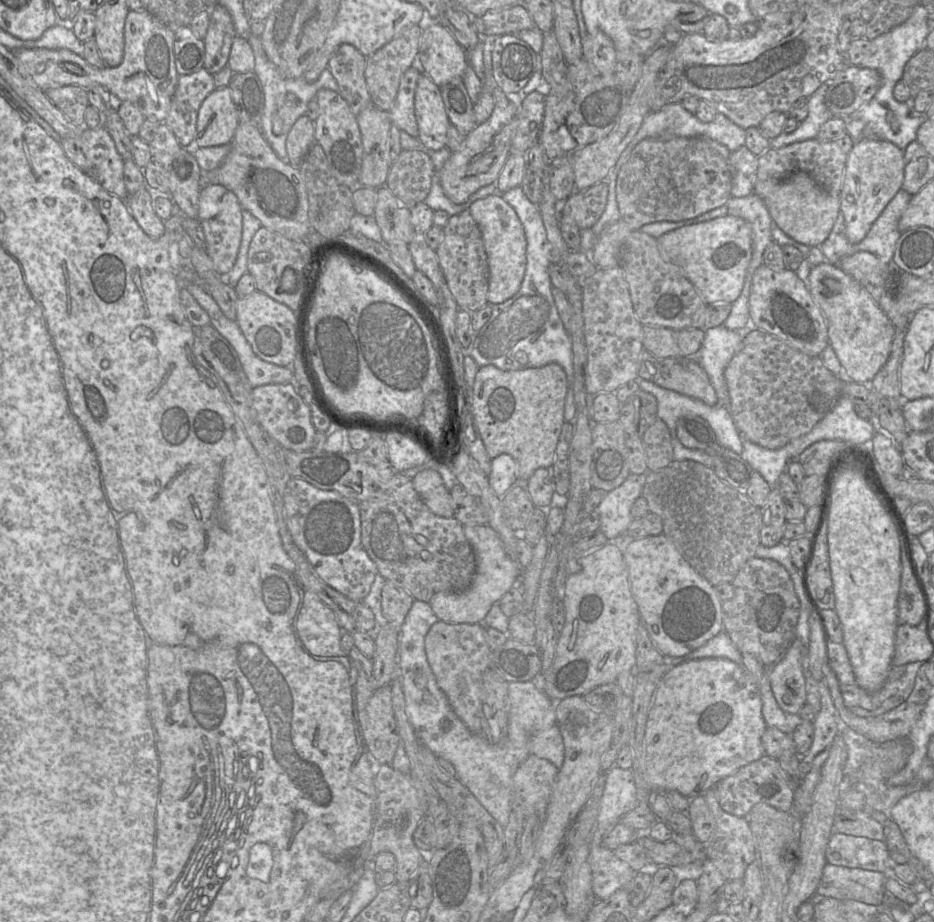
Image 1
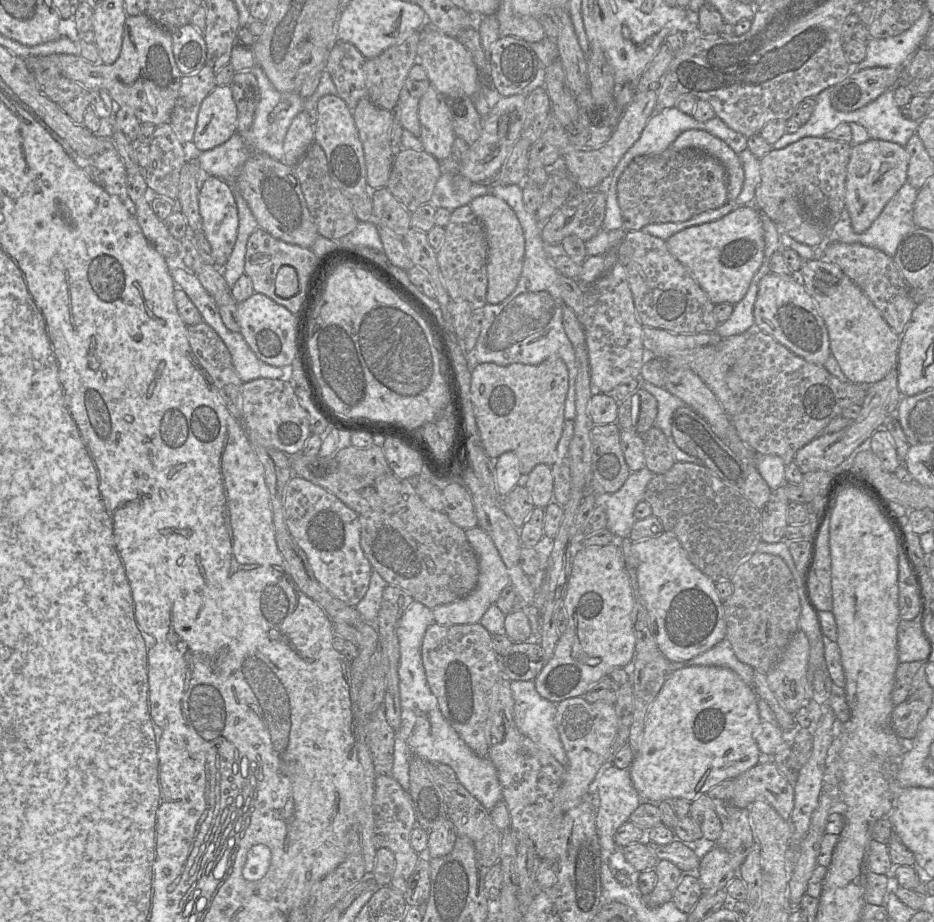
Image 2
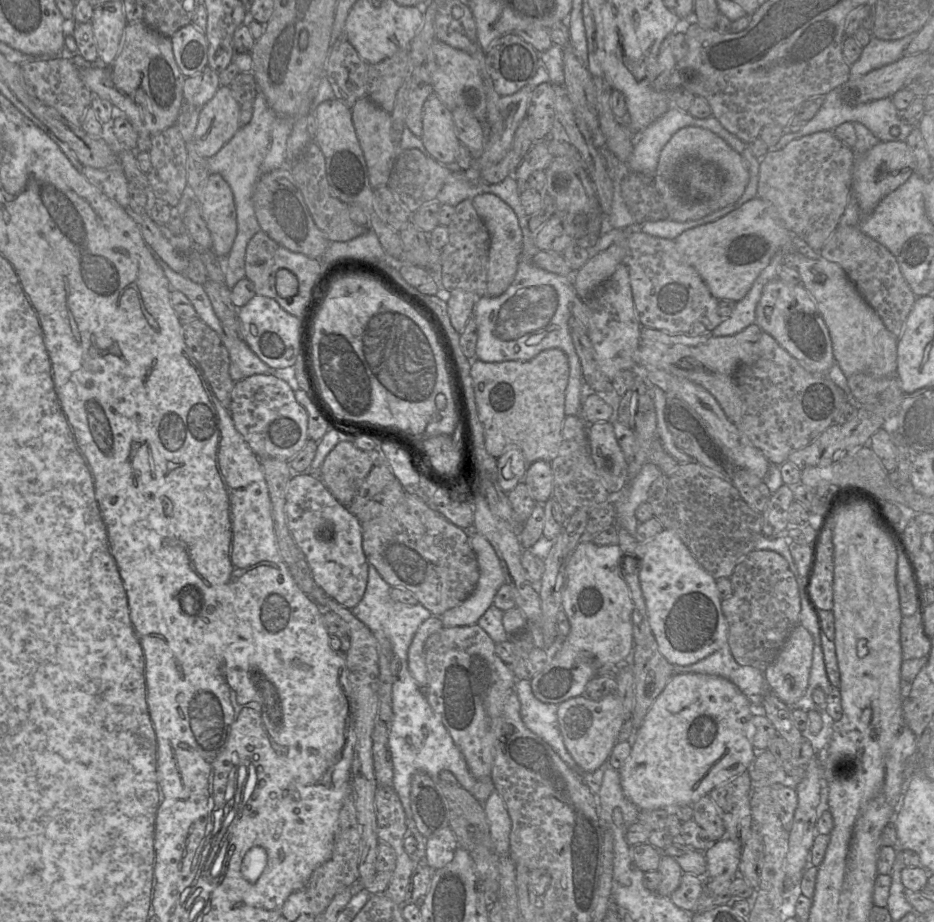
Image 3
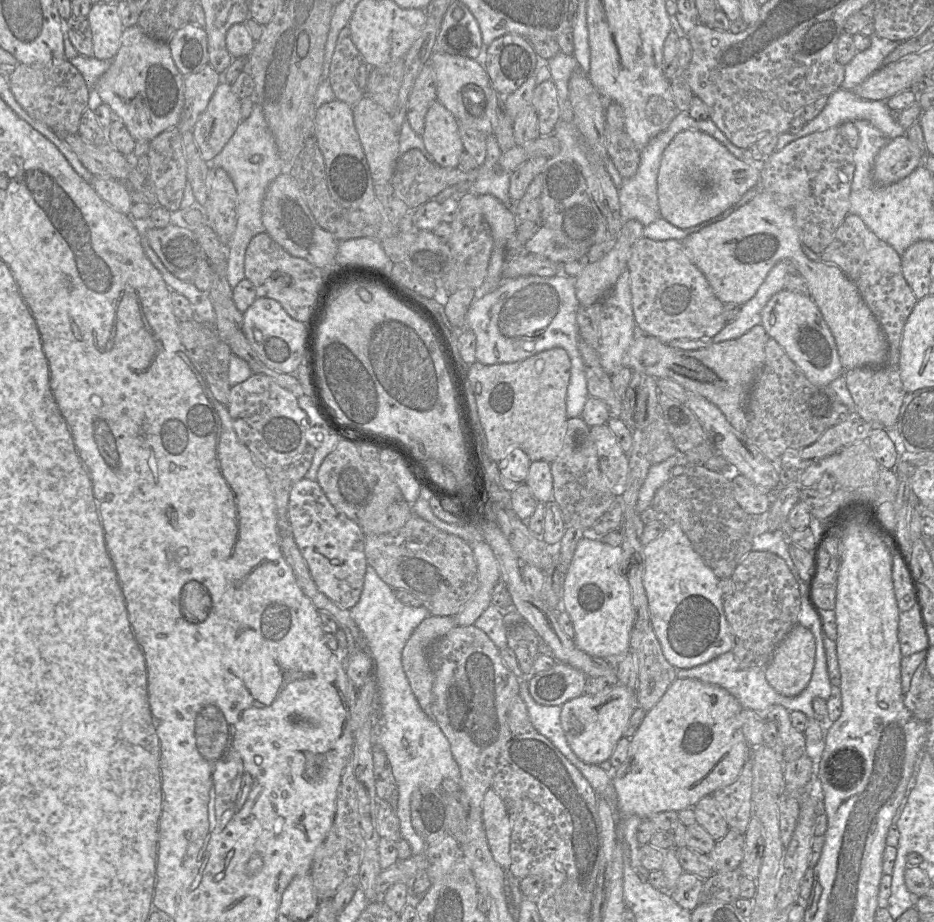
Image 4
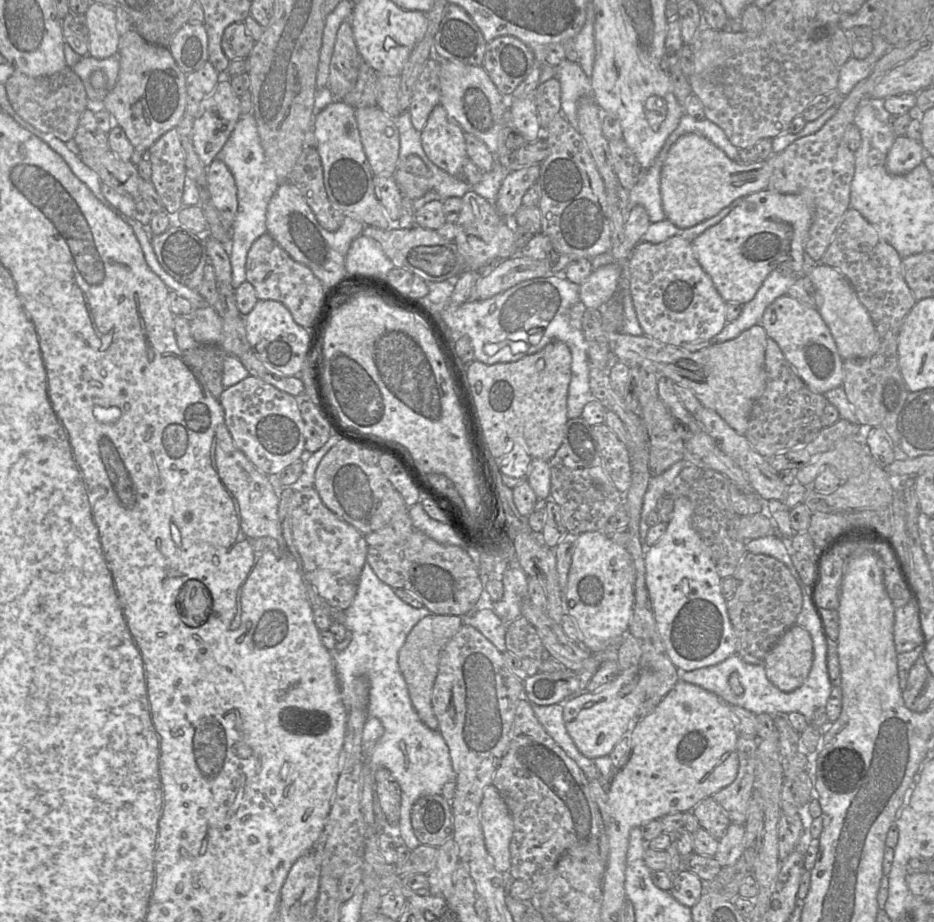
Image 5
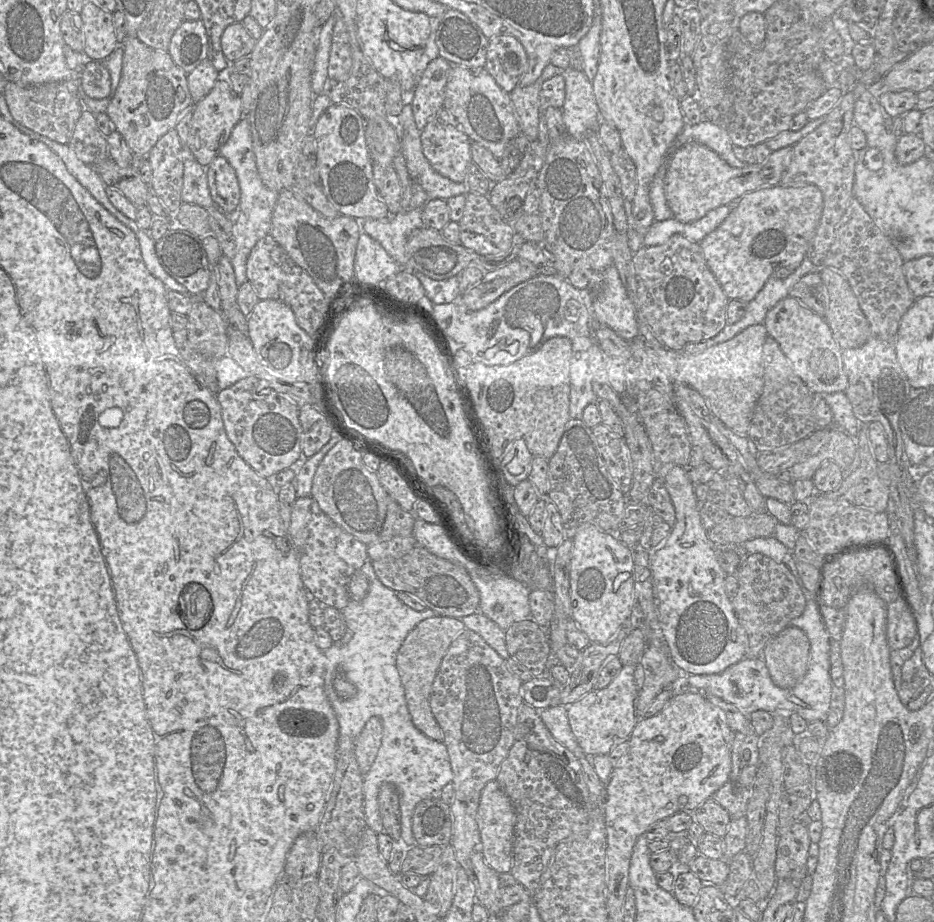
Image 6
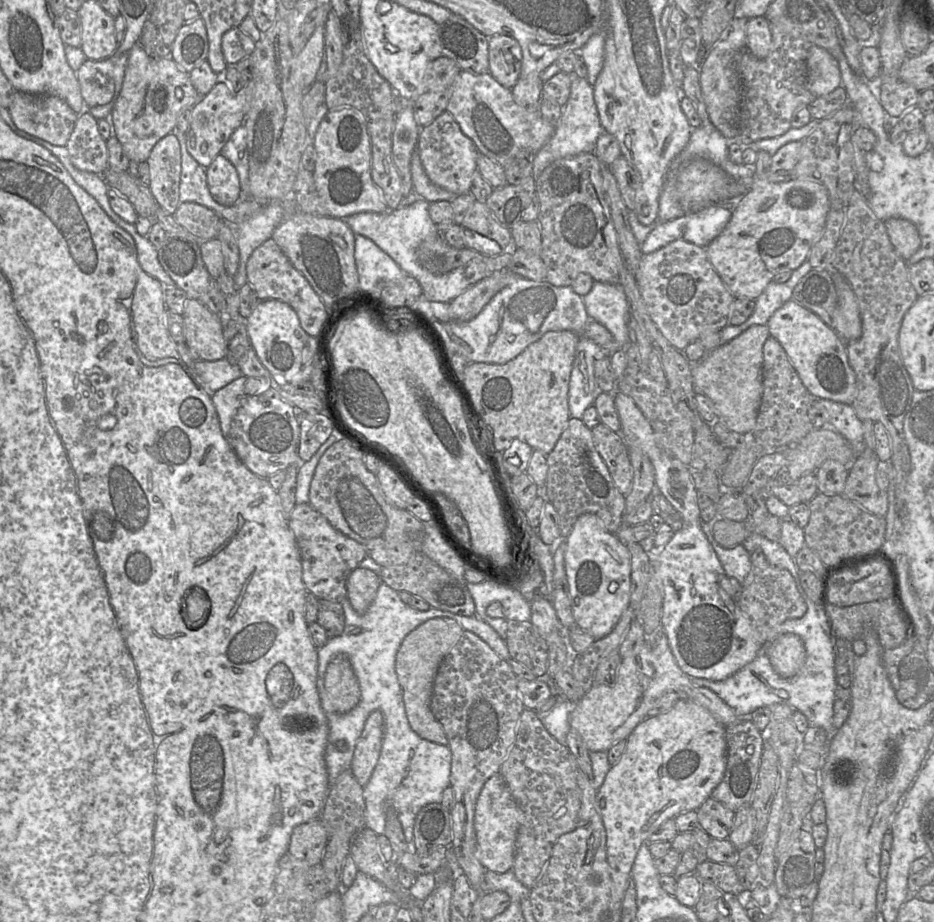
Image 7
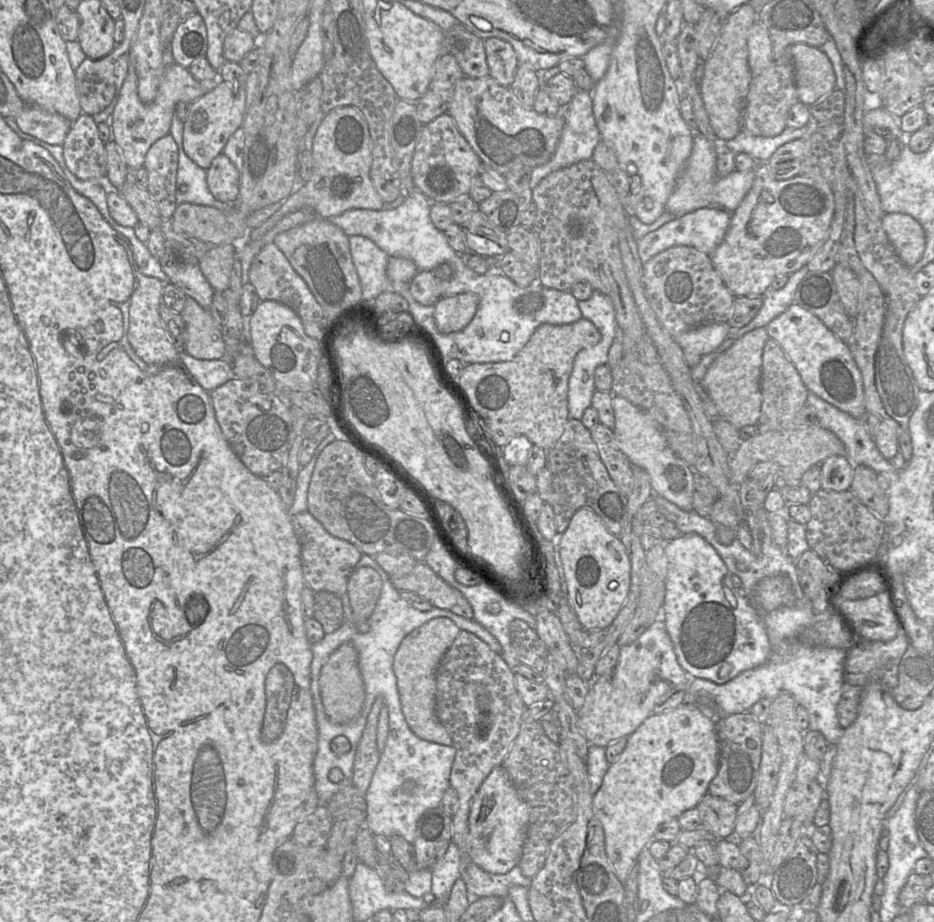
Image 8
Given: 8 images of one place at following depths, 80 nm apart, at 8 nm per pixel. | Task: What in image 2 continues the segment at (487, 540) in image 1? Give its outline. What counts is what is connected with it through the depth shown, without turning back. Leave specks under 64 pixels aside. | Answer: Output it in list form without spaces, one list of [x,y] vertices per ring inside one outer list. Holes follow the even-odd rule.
[[[480,527],[464,529],[469,544],[475,551],[479,563],[479,576],[476,588],[466,597],[432,609],[434,623],[459,625],[479,623],[488,608],[495,604],[501,591],[510,584],[507,568],[490,536]]]

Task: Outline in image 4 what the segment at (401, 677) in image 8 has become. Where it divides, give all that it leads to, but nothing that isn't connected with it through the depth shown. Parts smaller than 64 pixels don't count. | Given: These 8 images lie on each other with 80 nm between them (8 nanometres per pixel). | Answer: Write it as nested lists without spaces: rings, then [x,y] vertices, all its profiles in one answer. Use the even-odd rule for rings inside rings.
[[[430,614],[414,629],[402,651],[404,672],[420,707],[428,716],[431,716],[434,682],[429,648],[456,625],[455,617]]]

